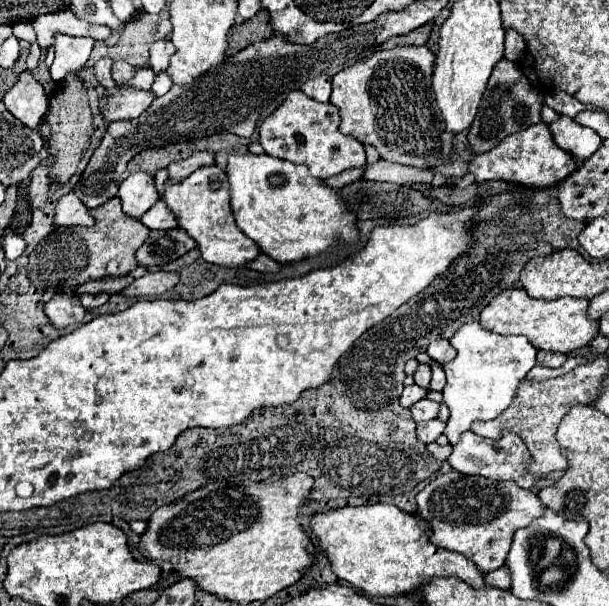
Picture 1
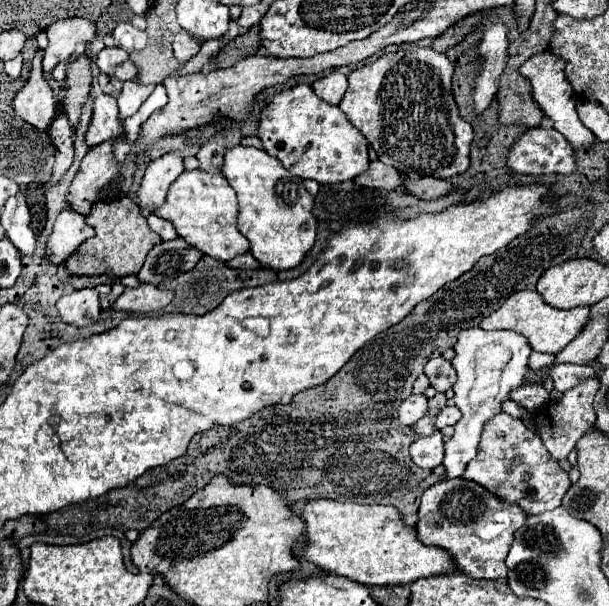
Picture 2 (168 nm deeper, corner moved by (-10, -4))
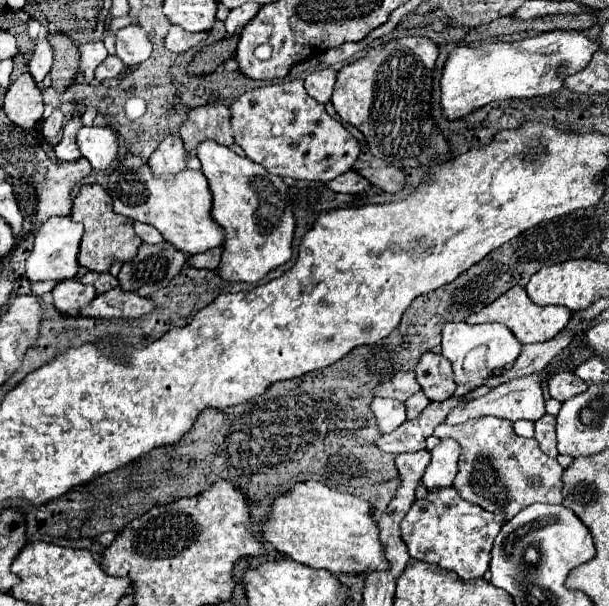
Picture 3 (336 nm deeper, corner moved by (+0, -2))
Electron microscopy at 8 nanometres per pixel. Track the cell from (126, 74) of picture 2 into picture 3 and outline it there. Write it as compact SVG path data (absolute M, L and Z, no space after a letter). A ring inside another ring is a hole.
M109 55L109 57L101 63L101 67L97 67L95 79L97 79L97 81L103 81L103 79L109 79L109 77L117 77L117 75L123 73L123 69L125 69L123 61L121 61L117 55Z

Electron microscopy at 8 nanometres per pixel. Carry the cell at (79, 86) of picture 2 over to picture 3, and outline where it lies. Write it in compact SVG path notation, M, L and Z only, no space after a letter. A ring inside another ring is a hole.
M55 31L55 33L49 33L47 35L51 47L53 47L53 67L49 71L51 79L53 79L53 87L57 91L65 91L73 79L75 79L75 73L79 71L79 49L77 45L61 31Z

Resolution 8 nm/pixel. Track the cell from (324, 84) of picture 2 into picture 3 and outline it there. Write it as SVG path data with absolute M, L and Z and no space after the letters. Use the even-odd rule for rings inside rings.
M325 67L325 69L317 69L317 71L311 71L307 77L305 77L305 89L307 93L317 99L319 103L327 103L333 95L333 87L335 87L335 71Z

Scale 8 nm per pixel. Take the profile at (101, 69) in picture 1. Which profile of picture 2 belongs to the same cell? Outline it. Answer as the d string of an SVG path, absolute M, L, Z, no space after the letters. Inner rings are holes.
M105 47L97 55L97 67L101 71L105 71L109 77L113 77L115 75L115 67L121 65L123 61L127 61L127 59L129 59L129 55L123 49L119 49L119 47Z

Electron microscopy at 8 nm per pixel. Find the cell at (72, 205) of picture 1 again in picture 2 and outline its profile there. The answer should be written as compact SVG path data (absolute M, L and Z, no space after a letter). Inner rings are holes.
M63 209L47 241L47 247L51 251L51 263L61 265L87 237L93 237L93 227L85 223L85 215L73 209Z

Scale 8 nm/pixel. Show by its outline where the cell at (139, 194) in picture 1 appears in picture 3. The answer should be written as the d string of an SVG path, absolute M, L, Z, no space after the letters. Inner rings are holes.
M167 135L159 147L153 151L153 155L149 157L149 165L153 169L155 175L163 175L163 173L179 173L187 167L187 149L183 145L181 135Z

